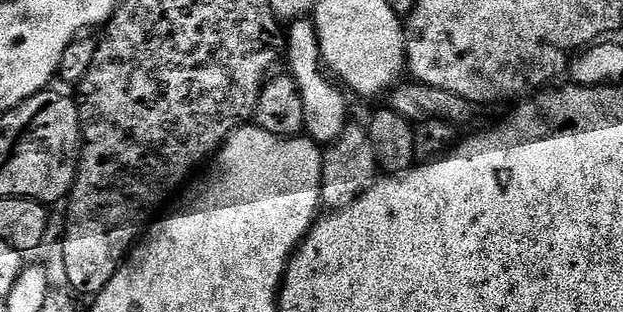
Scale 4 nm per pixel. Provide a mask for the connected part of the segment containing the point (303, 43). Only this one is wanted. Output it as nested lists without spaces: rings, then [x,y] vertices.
[[[303,19],[293,22],[289,29],[291,69],[289,72],[302,91],[304,119],[306,120],[305,132],[308,134],[309,140],[315,143],[323,143],[322,141],[333,143],[342,136],[348,124],[348,118],[346,118],[347,94],[324,72],[322,52],[318,46],[318,34],[313,24],[309,20]]]

